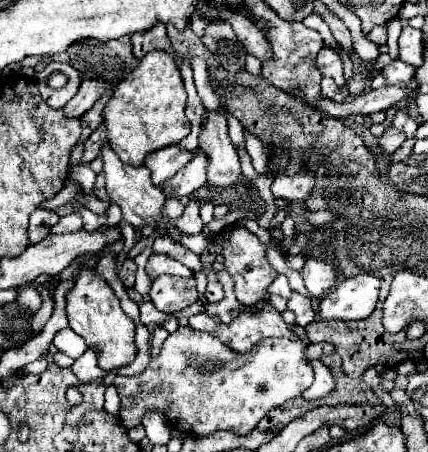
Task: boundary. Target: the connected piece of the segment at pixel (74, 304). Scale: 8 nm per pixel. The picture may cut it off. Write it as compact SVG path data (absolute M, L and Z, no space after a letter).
M92 267L82 269L76 279L74 287L66 293L66 313L70 321L70 329L76 331L90 349L96 347L98 351L98 365L106 371L124 367L134 361L136 345L134 345L134 321L122 311L118 297L114 295L112 287L106 279Z

